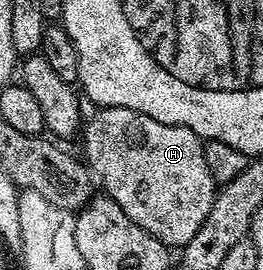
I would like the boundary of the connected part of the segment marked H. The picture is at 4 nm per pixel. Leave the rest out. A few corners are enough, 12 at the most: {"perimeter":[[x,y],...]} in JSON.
{"perimeter":[[100,108],[83,159],[172,250],[218,185],[194,130]]}

